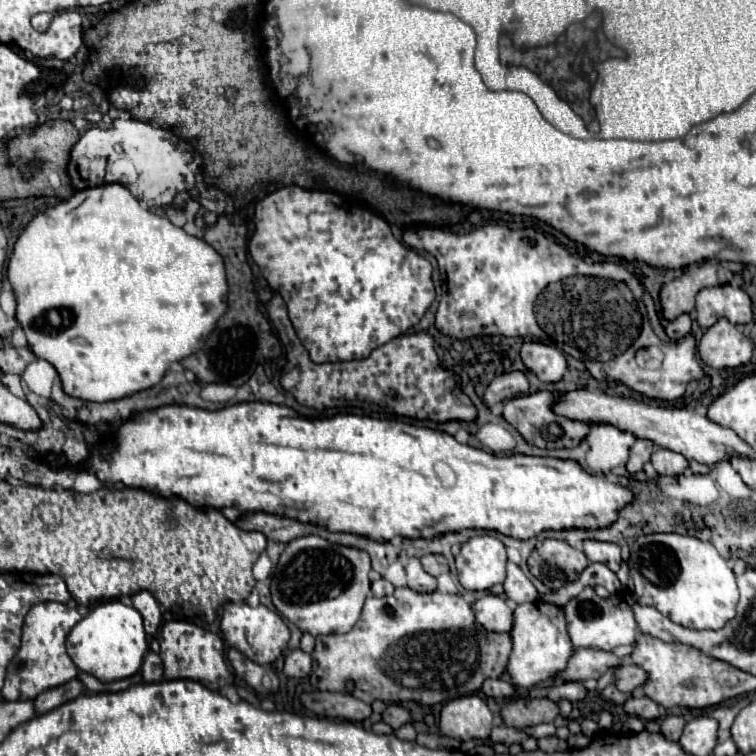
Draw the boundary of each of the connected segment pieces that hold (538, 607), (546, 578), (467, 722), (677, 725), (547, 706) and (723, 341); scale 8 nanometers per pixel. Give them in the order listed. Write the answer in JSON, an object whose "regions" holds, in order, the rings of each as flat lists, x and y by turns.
{"regions":[[[544,600,518,604,514,608,514,624,510,630,510,638,512,638,512,652,506,670,514,686,532,688,534,684,548,682,556,672,564,670,564,664,572,654,572,642,568,640,562,608]],[[548,538,528,558,532,576,542,580,550,590,558,590,566,582,578,580,580,572,588,566,582,550,572,548,568,542]],[[460,696,444,704,440,732,460,742,486,740,492,732,492,712,478,696]],[[672,714,664,716,662,722,660,722,660,732,662,732,662,736,666,740,674,740,676,742,680,738,682,728,684,728,684,722,678,716,672,716]],[[518,698,502,708,502,720,512,728,530,728,542,722,554,722,560,714,558,704,550,698]],[[718,320,710,326,700,344,700,358,712,368,736,368,750,360,754,344,728,320]]]}

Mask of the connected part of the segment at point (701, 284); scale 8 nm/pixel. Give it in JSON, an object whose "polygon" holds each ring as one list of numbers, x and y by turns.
{"polygon":[[708,260,700,266,690,266,680,278,668,282,660,290,662,314,666,320,674,320,680,314,694,310,694,298,702,288,722,286,732,280,732,270,726,262]]}

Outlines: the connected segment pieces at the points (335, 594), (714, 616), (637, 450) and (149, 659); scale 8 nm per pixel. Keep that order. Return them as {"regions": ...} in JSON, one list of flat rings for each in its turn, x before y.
{"regions":[[[320,536,296,538,286,546,272,574,272,604,302,632,312,636,344,634,360,618,364,598,370,590,368,572,370,556,364,550,330,544]],[[676,534,638,536,628,564,638,602,654,606,676,624,696,630,720,630,736,616,736,576,710,542]],[[636,440,636,444,630,450,630,460,626,464,628,472,638,472,646,462,650,462,650,456,654,452,654,442,652,440]],[[146,652,144,656,144,662,142,662,142,678,144,682,156,682,156,680,162,680,162,660,156,652]]]}

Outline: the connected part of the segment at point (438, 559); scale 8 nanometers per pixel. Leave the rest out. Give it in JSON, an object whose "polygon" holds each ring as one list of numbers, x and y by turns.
{"polygon":[[426,554,426,556,420,558,420,562,422,562,424,570,428,574,432,574,432,576,440,576,440,574,446,574,448,572,448,562,440,554]]}

